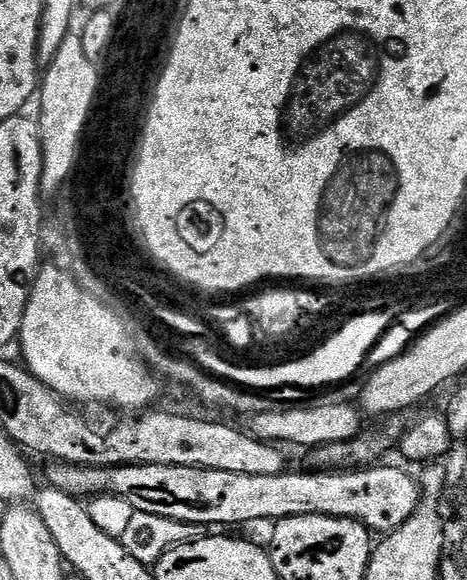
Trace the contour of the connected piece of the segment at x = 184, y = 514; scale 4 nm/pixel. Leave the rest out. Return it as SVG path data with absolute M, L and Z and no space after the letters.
M52 461L46 481L77 499L112 494L128 500L137 513L162 515L162 519L178 519L187 525L248 525L251 521L275 523L283 517L326 515L361 521L373 534L387 535L402 527L402 523L414 515L422 494L413 474L411 477L404 469L384 464L360 467L355 471L285 471L278 475L238 475L234 471L214 471L202 467L105 467Z

